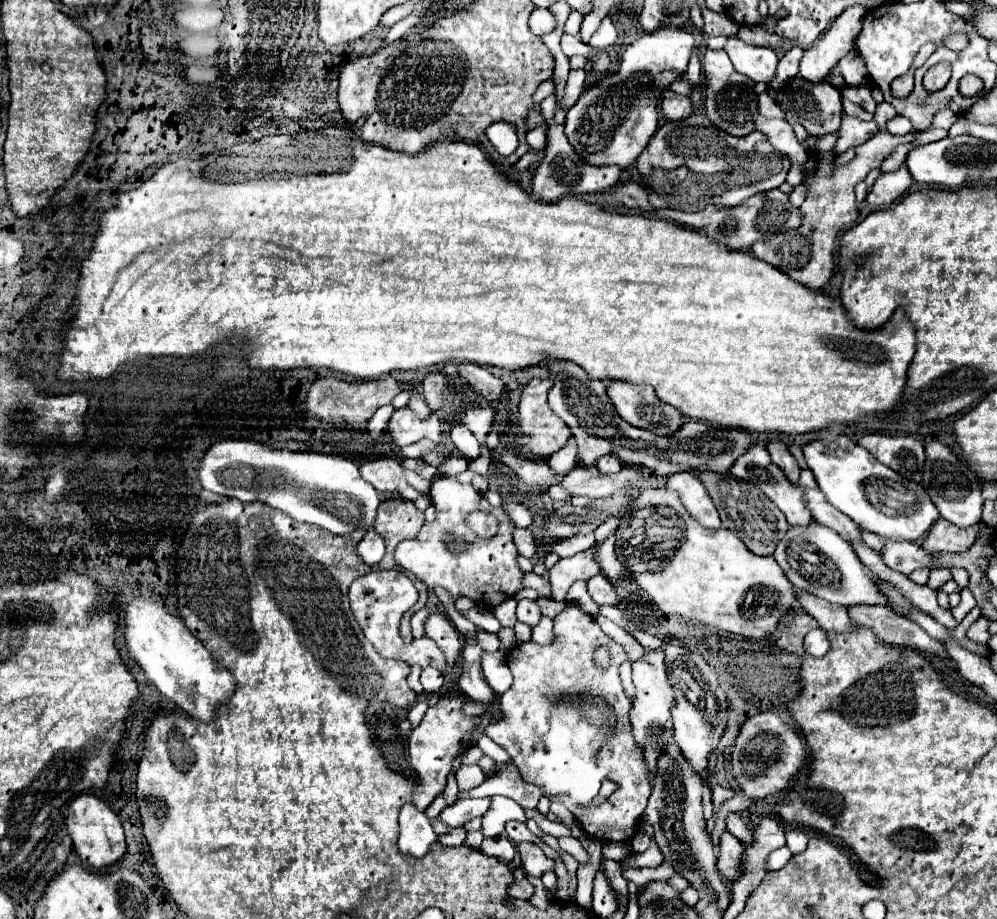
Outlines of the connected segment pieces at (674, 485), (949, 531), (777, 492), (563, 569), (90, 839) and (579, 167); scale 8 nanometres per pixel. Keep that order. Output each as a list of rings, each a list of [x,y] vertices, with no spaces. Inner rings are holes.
[[[683,471],[683,473],[669,475],[667,487],[679,493],[685,509],[703,527],[709,527],[709,529],[719,529],[721,527],[721,519],[717,515],[717,509],[715,509],[713,501],[709,499],[709,493],[705,491],[705,485],[701,483],[701,479],[695,473],[689,473],[689,471],[685,473]]]
[[[937,519],[933,527],[927,531],[921,547],[933,553],[961,553],[963,549],[971,547],[977,539],[975,527],[957,527],[945,519]]]
[[[753,443],[753,445],[749,445],[749,449],[745,451],[745,455],[741,455],[741,459],[737,459],[737,463],[733,463],[733,467],[729,469],[729,473],[731,475],[735,475],[737,479],[745,479],[745,481],[753,481],[781,511],[783,511],[783,515],[787,517],[787,523],[789,525],[807,525],[807,523],[811,523],[811,513],[809,513],[809,509],[805,507],[805,503],[803,503],[803,489],[801,487],[795,487],[795,485],[791,485],[789,481],[787,481],[787,477],[783,475],[783,471],[771,461],[771,457],[769,457],[769,451],[763,447],[763,445],[759,445],[759,443]]]
[[[581,551],[569,559],[561,559],[559,563],[555,563],[549,573],[551,573],[551,593],[555,601],[565,601],[565,595],[569,591],[569,587],[577,581],[577,579],[591,579],[595,575],[599,575],[599,567],[589,559],[591,555],[587,555],[587,551]]]
[[[93,793],[77,795],[69,805],[65,823],[67,823],[67,831],[73,839],[75,853],[79,855],[79,859],[85,865],[89,865],[93,869],[103,869],[123,857],[123,853],[125,853],[123,825],[119,821],[119,817],[113,813],[113,809],[97,795],[93,795]]]
[[[547,97],[541,101],[541,115],[547,123],[547,143],[545,143],[545,155],[535,171],[533,177],[533,197],[537,201],[545,201],[545,203],[553,203],[559,201],[559,197],[581,197],[587,193],[597,193],[603,189],[613,187],[615,183],[621,181],[621,169],[617,167],[591,167],[587,165],[583,159],[577,159],[577,153],[573,151],[573,147],[569,145],[565,133],[563,133],[563,125],[557,125],[553,119],[553,111],[555,111],[555,97]]]

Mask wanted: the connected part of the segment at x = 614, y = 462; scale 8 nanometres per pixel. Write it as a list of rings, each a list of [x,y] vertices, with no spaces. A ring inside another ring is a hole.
[[[603,455],[601,459],[597,459],[595,467],[597,467],[601,473],[617,473],[617,471],[623,467],[623,463],[621,463],[617,457],[613,457],[613,455]]]

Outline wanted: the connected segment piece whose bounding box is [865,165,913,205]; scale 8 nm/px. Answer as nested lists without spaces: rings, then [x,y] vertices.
[[[901,165],[893,173],[881,173],[877,181],[873,183],[871,191],[867,193],[867,203],[869,205],[891,205],[897,197],[901,197],[909,187],[913,185],[911,173],[907,171],[905,165]]]

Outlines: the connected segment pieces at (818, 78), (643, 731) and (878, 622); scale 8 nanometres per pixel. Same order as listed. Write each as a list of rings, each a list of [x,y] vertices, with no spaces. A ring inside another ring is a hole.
[[[867,7],[845,9],[821,35],[821,39],[817,39],[813,47],[805,49],[799,63],[799,77],[809,83],[825,81],[839,59],[855,47],[855,39],[861,31],[861,23],[867,11]]]
[[[645,651],[641,659],[633,663],[633,685],[635,685],[635,701],[631,709],[631,725],[633,725],[633,735],[637,745],[645,753],[645,761],[651,773],[657,769],[657,757],[661,755],[661,739],[669,739],[673,735],[673,723],[669,709],[673,705],[673,691],[665,675],[665,665],[663,665],[663,651]]]
[[[861,605],[861,607],[847,607],[849,617],[853,623],[861,627],[869,627],[877,639],[889,645],[899,645],[899,647],[911,647],[917,651],[927,651],[935,653],[939,657],[947,657],[945,647],[929,637],[917,623],[911,619],[901,619],[895,611],[889,607],[879,607],[879,605]]]

